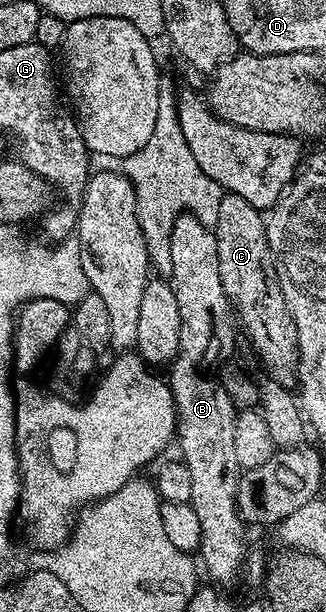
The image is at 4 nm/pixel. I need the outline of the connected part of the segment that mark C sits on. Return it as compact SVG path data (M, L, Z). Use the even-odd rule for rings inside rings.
M225 192L218 207L218 219L214 226L218 243L218 275L222 275L222 287L228 296L235 316L252 344L258 360L271 380L291 390L297 384L296 364L300 362L294 319L286 307L286 295L278 283L278 271L270 255L270 243L266 239L266 221L261 210L255 209L242 195Z

